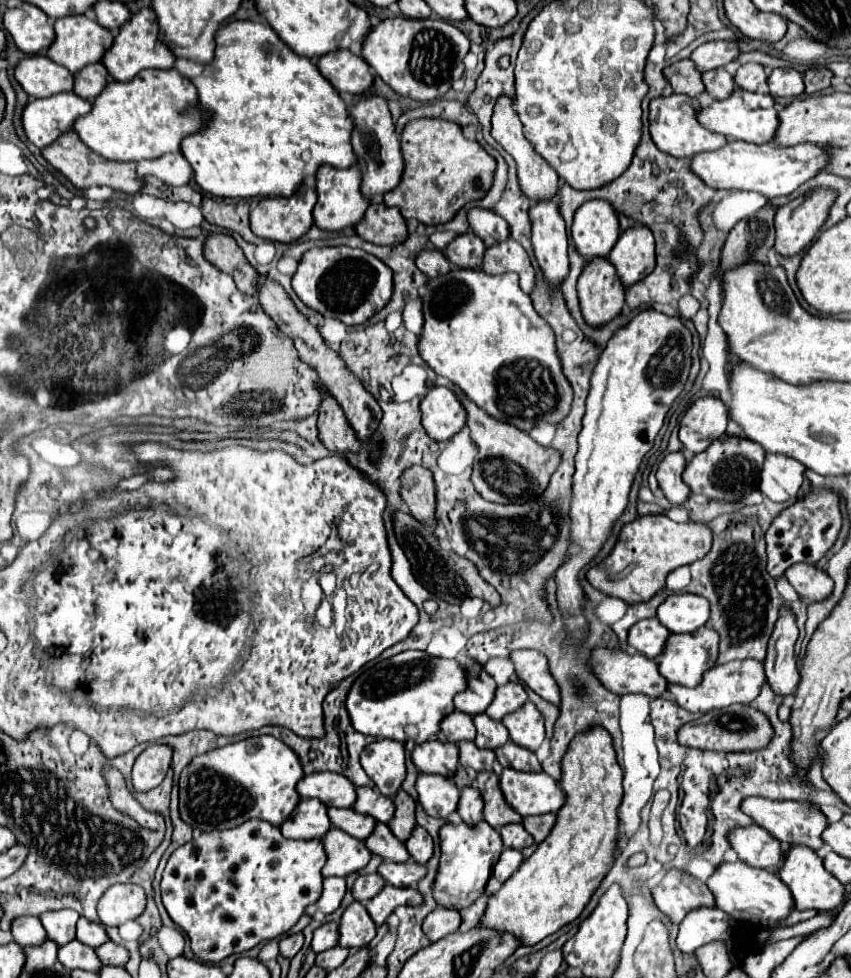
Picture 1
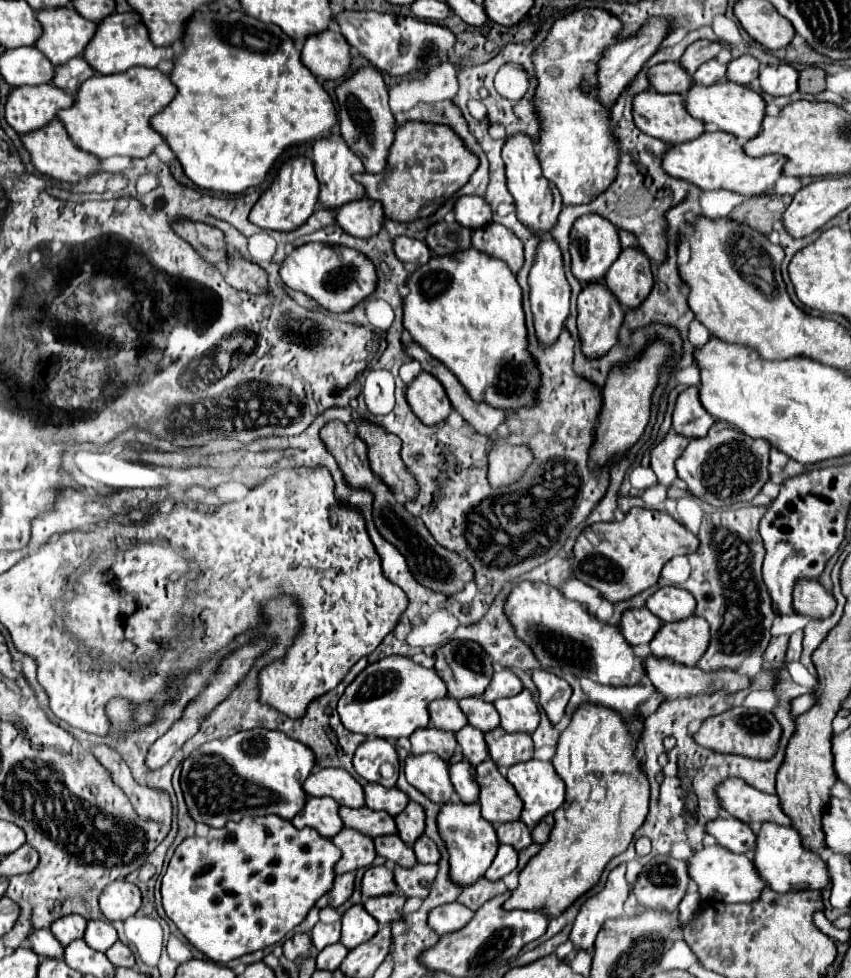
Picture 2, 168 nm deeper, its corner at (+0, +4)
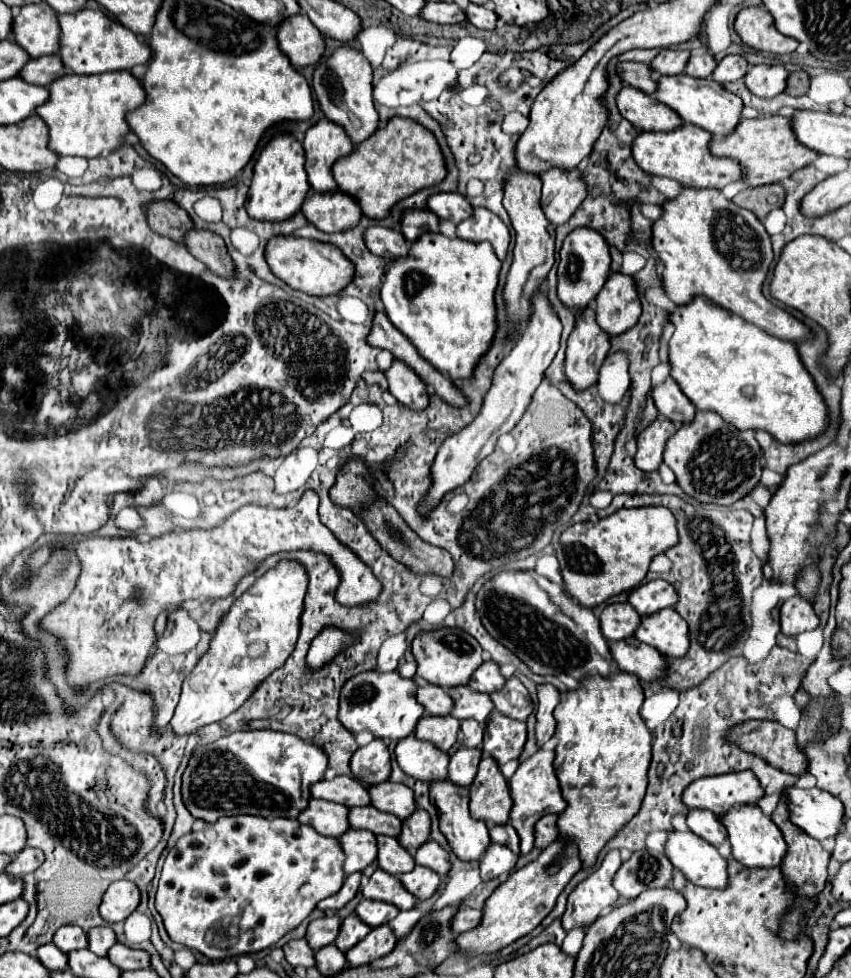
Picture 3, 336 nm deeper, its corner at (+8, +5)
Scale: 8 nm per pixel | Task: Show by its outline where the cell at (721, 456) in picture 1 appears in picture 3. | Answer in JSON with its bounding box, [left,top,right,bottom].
[664,411,762,507]

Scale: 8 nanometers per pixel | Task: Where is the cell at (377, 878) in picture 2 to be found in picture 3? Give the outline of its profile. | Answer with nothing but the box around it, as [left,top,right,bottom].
[362,869,416,911]

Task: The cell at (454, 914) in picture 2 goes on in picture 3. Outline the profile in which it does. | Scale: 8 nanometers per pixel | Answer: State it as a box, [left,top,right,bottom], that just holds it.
[452,907,482,935]

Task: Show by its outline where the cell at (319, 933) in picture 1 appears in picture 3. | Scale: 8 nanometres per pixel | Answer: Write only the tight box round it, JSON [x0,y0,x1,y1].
[306,915,342,951]

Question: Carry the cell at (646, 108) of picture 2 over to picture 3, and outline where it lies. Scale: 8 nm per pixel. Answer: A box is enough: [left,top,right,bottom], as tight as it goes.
[616,85,682,131]

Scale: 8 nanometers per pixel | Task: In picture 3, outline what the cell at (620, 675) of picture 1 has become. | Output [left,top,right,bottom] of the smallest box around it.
[476,569,612,679]

